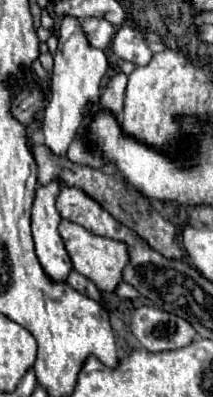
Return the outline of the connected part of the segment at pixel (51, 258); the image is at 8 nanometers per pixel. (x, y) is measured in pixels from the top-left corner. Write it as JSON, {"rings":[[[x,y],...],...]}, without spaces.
{"rings":[[[53,178],[53,182],[47,182],[45,186],[39,184],[35,190],[33,214],[31,214],[31,228],[33,228],[37,258],[43,270],[47,272],[47,276],[57,282],[65,282],[67,274],[73,270],[71,258],[67,256],[65,244],[59,236],[61,216],[55,208],[55,200],[61,188],[63,188],[63,182],[59,178]]]}

